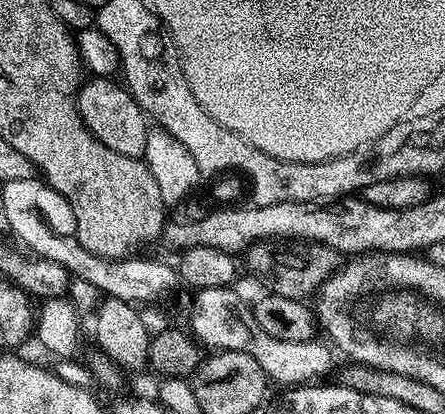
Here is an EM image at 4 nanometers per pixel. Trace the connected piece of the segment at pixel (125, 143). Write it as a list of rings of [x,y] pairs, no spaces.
[[[98,76],[85,80],[77,90],[76,108],[84,126],[100,143],[105,144],[112,151],[117,151],[120,155],[141,158],[150,128],[147,114],[138,107],[137,101],[127,88],[118,81],[117,83],[114,81],[117,80]]]

